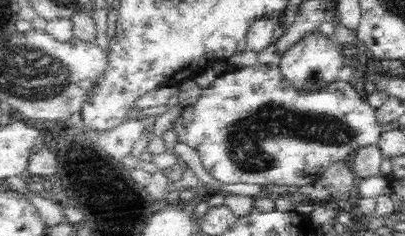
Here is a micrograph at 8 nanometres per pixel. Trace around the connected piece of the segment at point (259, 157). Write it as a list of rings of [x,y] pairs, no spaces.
[[[256,63],[254,66],[249,66],[249,68],[230,68],[222,75],[219,75],[208,88],[202,90],[201,96],[197,98],[197,102],[195,102],[193,106],[187,106],[182,111],[180,118],[173,124],[172,130],[175,132],[180,142],[186,143],[199,152],[203,167],[209,174],[225,184],[266,184],[298,189],[301,186],[317,182],[317,178],[325,172],[325,169],[330,164],[333,164],[336,160],[345,158],[352,151],[356,151],[363,145],[378,144],[382,133],[381,124],[379,124],[376,119],[376,110],[373,109],[367,101],[364,102],[359,92],[347,81],[335,80],[331,82],[331,84],[323,85],[322,88],[318,90],[305,90],[302,92],[300,89],[294,88],[289,83],[289,80],[285,79],[279,67],[274,65],[261,65],[259,63]]]

